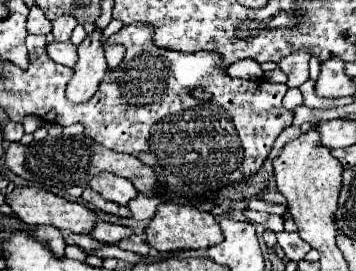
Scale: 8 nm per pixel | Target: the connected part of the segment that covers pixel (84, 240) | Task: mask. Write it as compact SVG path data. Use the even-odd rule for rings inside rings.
M65 234L64 236L66 244L74 244L80 246L85 251L91 251L99 249L104 243L94 240L90 235L79 235L79 234Z

